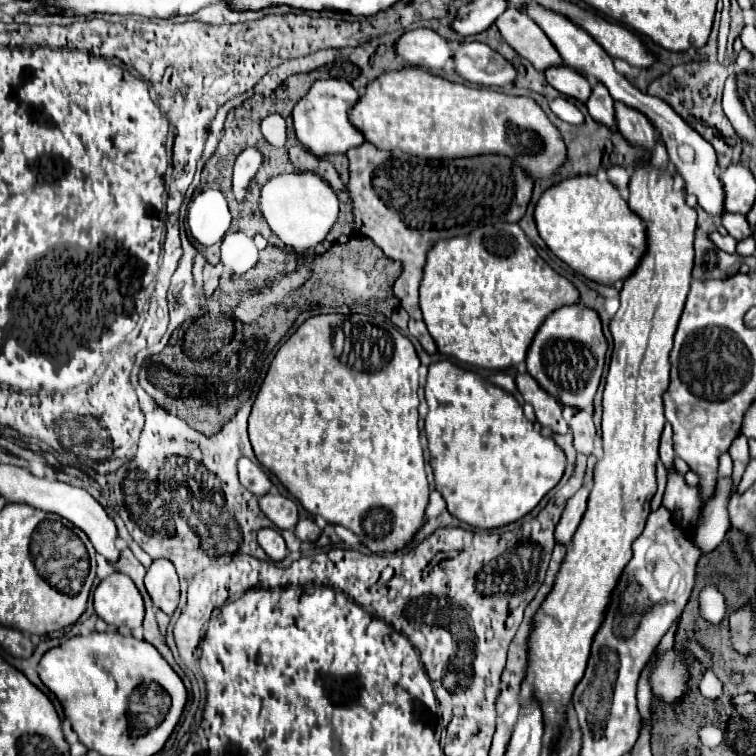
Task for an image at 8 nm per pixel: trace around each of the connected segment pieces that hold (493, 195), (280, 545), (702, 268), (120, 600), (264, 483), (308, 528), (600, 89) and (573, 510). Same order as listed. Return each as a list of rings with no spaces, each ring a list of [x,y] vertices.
[[[362,143],[346,153],[350,161],[350,179],[348,185],[338,185],[338,191],[348,191],[352,199],[352,215],[354,215],[354,231],[374,241],[376,247],[384,251],[386,257],[402,263],[402,275],[396,279],[392,291],[400,299],[400,307],[414,319],[422,319],[418,307],[418,291],[404,291],[404,289],[418,289],[422,267],[426,259],[426,251],[438,239],[466,235],[480,225],[490,223],[518,223],[526,213],[530,195],[532,195],[532,177],[524,173],[524,169],[506,155],[476,155],[476,157],[462,157],[462,159],[422,159],[408,155],[404,151],[380,151],[370,143]]]
[[[270,527],[260,529],[260,533],[258,533],[258,543],[260,543],[260,547],[266,551],[266,555],[268,555],[272,561],[284,559],[284,555],[286,555],[286,543],[284,543],[282,535],[280,535],[276,529],[270,529]]]
[[[700,235],[694,239],[694,251],[696,251],[696,257],[694,257],[692,277],[700,279],[700,281],[728,279],[728,277],[736,275],[742,261],[746,261],[738,253],[730,255],[730,253],[716,249],[716,245],[712,245],[712,241],[708,241],[708,235]]]
[[[114,571],[94,591],[94,609],[112,627],[142,627],[144,601],[134,581]]]
[[[242,457],[238,461],[238,473],[240,473],[240,483],[256,497],[262,497],[272,489],[272,481],[268,473],[248,457]]]
[[[300,519],[294,527],[294,533],[300,541],[316,541],[322,533],[322,529],[312,519]]]
[[[596,83],[592,89],[592,97],[586,103],[588,113],[594,121],[602,123],[608,129],[616,129],[616,111],[614,111],[614,103],[612,97],[608,93],[608,89],[604,89],[604,85]]]
[[[580,489],[574,497],[568,499],[568,505],[562,513],[562,519],[556,527],[556,541],[558,543],[570,543],[570,539],[574,537],[584,513],[586,513],[586,501],[588,501],[590,491],[588,489]]]

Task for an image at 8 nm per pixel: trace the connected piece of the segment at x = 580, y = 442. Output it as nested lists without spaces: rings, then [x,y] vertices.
[[[576,411],[576,415],[570,421],[572,433],[574,433],[574,447],[578,453],[592,455],[592,441],[596,435],[594,423],[592,423],[592,413],[588,411]]]

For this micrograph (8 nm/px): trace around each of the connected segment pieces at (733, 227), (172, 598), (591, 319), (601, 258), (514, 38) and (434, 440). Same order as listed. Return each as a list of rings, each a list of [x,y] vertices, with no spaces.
[[[722,213],[722,215],[720,215],[720,223],[726,227],[726,231],[728,231],[734,239],[744,239],[744,237],[750,235],[750,227],[748,227],[744,215]]]
[[[156,559],[150,565],[150,569],[146,571],[144,585],[158,609],[162,609],[166,615],[172,615],[176,611],[174,605],[178,607],[180,585],[176,569],[168,559]]]
[[[582,305],[560,307],[534,335],[526,355],[526,367],[528,373],[540,383],[540,387],[562,405],[590,409],[602,377],[606,349],[608,343],[602,335],[600,315],[594,309]]]
[[[580,175],[580,177],[568,177],[560,183],[548,187],[534,209],[534,221],[538,227],[540,237],[550,247],[550,251],[562,259],[566,265],[570,265],[574,271],[584,275],[590,281],[614,285],[620,279],[626,279],[632,269],[636,269],[640,257],[644,255],[646,245],[646,233],[640,217],[636,217],[626,201],[620,197],[620,191],[610,183],[600,183],[594,175]]]
[[[508,7],[498,19],[496,27],[502,33],[504,41],[524,59],[528,59],[538,71],[546,71],[550,67],[560,67],[562,59],[556,47],[548,41],[544,31],[516,9]]]
[[[436,361],[428,367],[428,381],[424,389],[428,403],[426,431],[434,483],[446,499],[448,511],[456,519],[480,529],[502,527],[522,519],[540,503],[540,499],[550,489],[558,485],[566,467],[564,451],[552,437],[536,433],[534,423],[524,417],[522,405],[508,391],[450,361]]]

